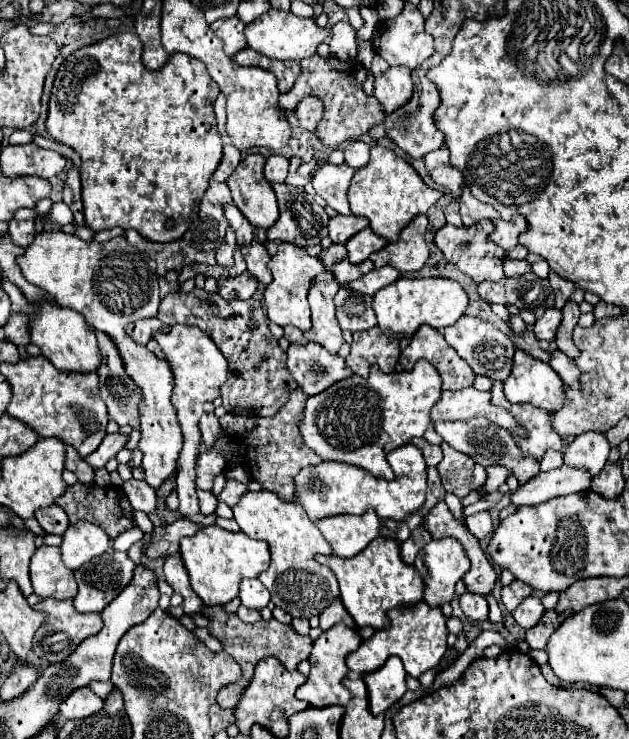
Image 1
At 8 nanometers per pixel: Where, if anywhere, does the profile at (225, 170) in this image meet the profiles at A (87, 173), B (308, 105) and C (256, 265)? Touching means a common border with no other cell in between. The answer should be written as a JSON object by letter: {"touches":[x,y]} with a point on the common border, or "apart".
{"A":{"touches":[219,160]},"B":"apart","C":"apart"}

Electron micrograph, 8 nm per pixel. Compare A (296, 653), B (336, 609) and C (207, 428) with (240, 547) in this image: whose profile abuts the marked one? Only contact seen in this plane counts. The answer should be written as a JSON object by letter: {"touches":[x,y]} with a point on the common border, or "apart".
{"A":{"touches":[213,605]},"B":"apart","C":"apart"}

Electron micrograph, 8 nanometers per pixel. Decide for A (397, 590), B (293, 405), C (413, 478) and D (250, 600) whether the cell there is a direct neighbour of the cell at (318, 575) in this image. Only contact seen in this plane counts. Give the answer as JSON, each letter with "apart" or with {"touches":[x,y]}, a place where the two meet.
{"A":{"touches":[329,569]},"B":{"touches":[279,495]},"C":{"touches":[305,510]},"D":{"touches":[265,587]}}

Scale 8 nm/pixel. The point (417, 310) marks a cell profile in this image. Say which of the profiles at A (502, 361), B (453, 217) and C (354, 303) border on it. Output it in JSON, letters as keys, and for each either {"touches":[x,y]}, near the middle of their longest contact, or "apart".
{"A":{"touches":[452,323]},"B":"apart","C":{"touches":[374,311]}}

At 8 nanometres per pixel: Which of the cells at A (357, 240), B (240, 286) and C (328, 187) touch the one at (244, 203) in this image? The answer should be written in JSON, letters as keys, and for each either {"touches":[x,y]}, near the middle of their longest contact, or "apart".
{"A":"apart","B":"apart","C":"apart"}

